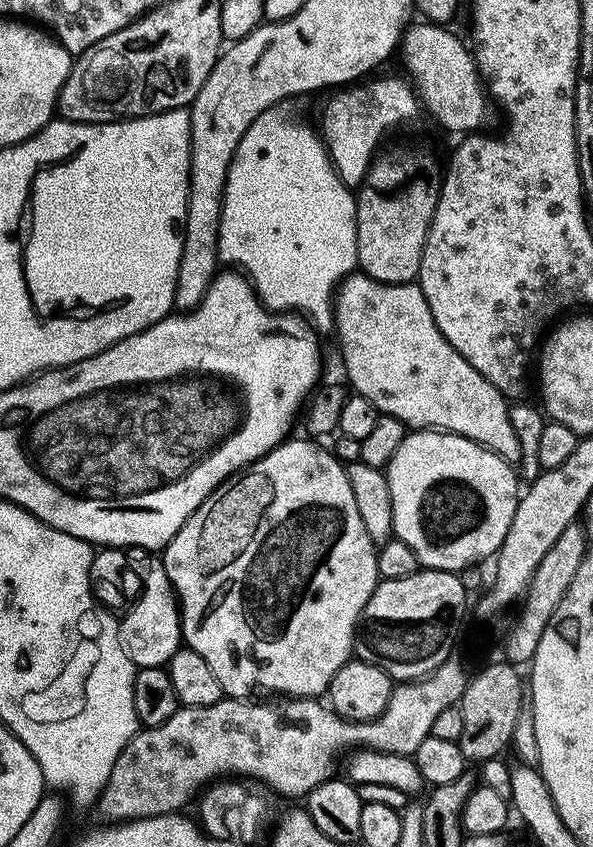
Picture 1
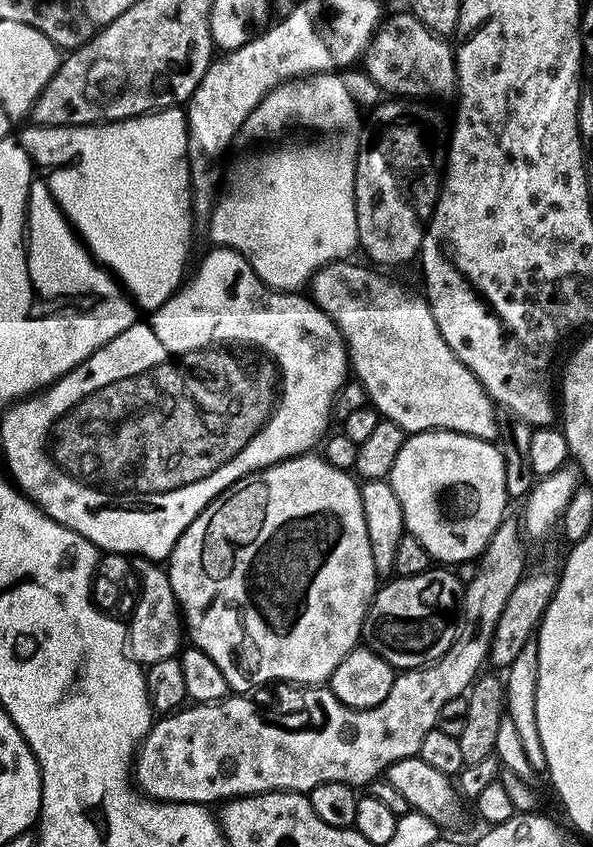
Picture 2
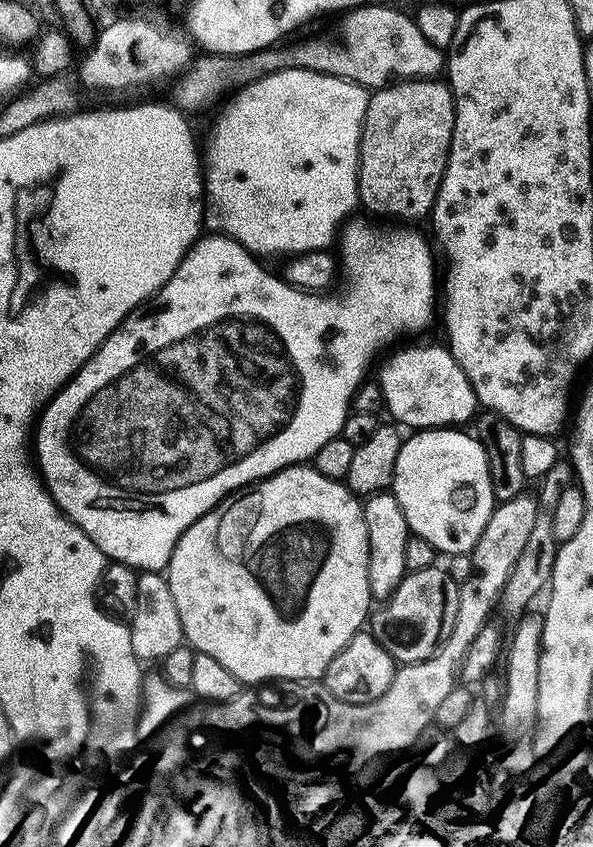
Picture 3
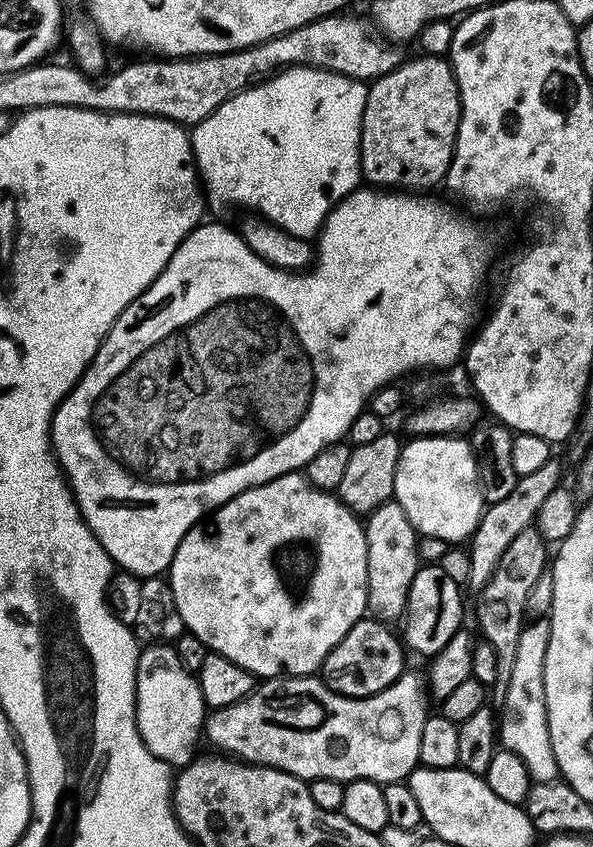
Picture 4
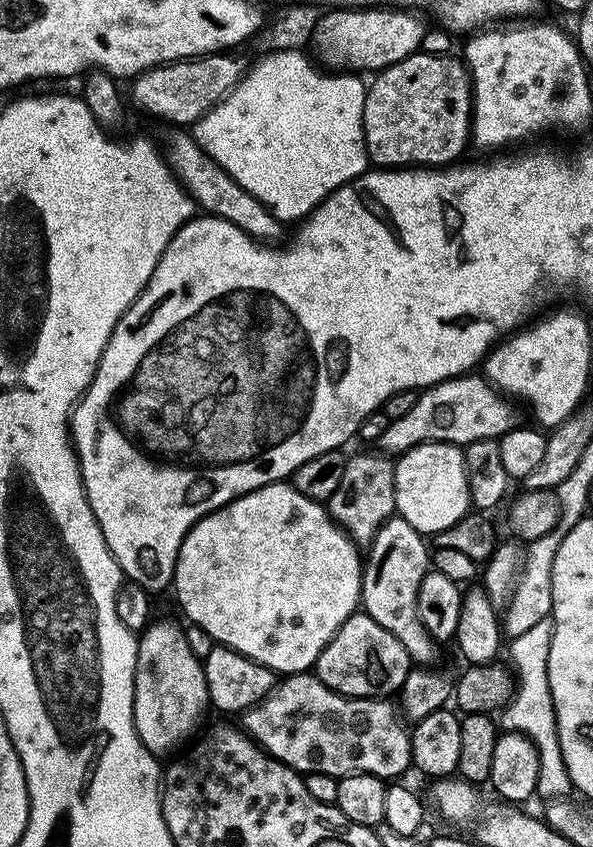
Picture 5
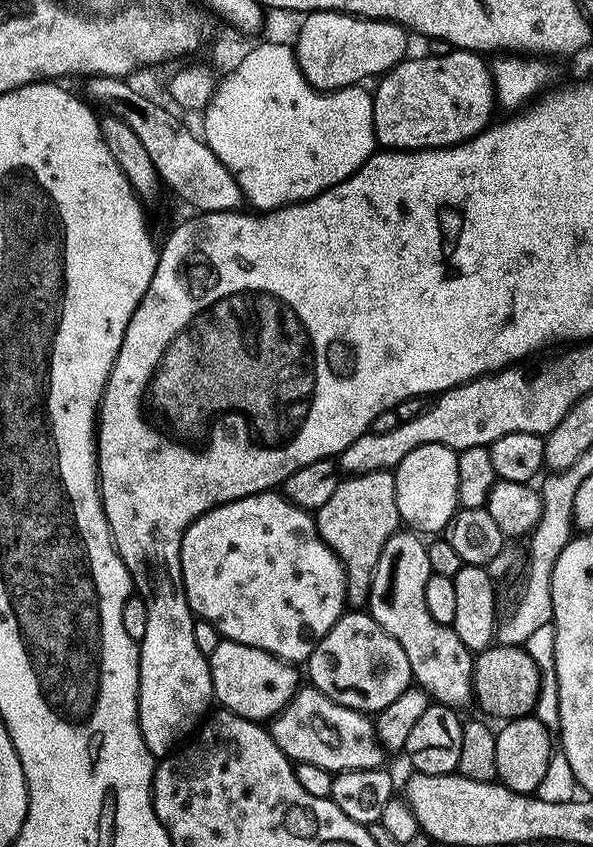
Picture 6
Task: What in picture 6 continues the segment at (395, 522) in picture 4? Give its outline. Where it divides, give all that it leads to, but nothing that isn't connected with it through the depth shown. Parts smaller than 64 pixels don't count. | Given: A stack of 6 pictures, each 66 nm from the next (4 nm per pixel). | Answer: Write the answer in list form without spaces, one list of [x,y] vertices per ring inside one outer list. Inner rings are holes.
[[[406,532],[397,533],[397,536],[388,540],[384,548],[384,560],[400,560],[396,564],[396,573],[392,576],[392,593],[388,600],[380,600],[370,609],[371,615],[384,628],[386,634],[390,634],[406,650],[406,658],[410,658],[413,681],[428,694],[433,701],[449,706],[461,706],[472,696],[472,656],[469,645],[464,644],[455,627],[440,624],[434,614],[430,612],[426,590],[430,586],[434,569],[432,560],[428,557],[428,548],[419,540],[419,535],[410,536]]]

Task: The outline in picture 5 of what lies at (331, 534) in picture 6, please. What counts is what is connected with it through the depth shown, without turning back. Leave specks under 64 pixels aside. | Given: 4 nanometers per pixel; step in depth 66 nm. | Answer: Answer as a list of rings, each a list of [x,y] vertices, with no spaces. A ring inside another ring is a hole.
[[[368,451],[370,452],[365,456],[353,455],[349,459],[346,475],[342,478],[342,486],[338,486],[338,494],[334,494],[326,504],[332,519],[360,546],[371,545],[376,535],[380,533],[380,527],[397,515],[397,461],[387,454]]]

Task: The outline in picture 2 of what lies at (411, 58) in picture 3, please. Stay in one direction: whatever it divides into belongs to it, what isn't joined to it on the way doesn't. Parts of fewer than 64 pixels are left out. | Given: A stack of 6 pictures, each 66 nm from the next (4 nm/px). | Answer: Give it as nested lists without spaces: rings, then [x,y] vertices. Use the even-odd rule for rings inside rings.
[[[403,10],[381,23],[379,32],[362,60],[363,71],[378,85],[381,93],[392,98],[448,96],[457,91],[456,54],[447,39],[436,36],[412,13]]]

